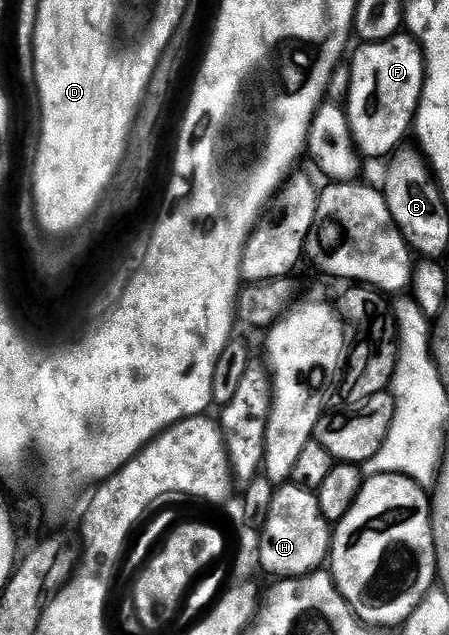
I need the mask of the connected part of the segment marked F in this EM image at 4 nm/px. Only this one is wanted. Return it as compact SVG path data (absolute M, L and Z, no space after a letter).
M397 35L385 41L369 41L359 46L361 49L350 58L352 82L346 102L346 112L352 142L365 158L391 158L401 148L404 136L409 136L416 120L416 110L420 108L420 96L424 90L424 51L419 41L411 35Z

